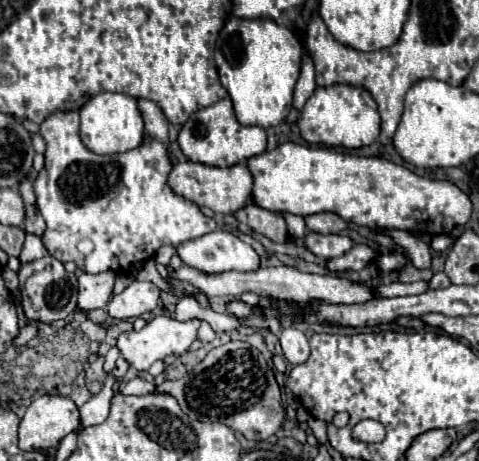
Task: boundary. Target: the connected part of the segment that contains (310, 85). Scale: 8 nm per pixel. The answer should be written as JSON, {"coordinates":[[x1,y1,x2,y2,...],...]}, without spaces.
{"coordinates":[[306,53,302,59,302,69,300,69,300,79,296,83,294,89,294,107,302,109,304,103,308,101,308,97,314,93,316,89,316,81,314,81,314,63,312,57]]}

